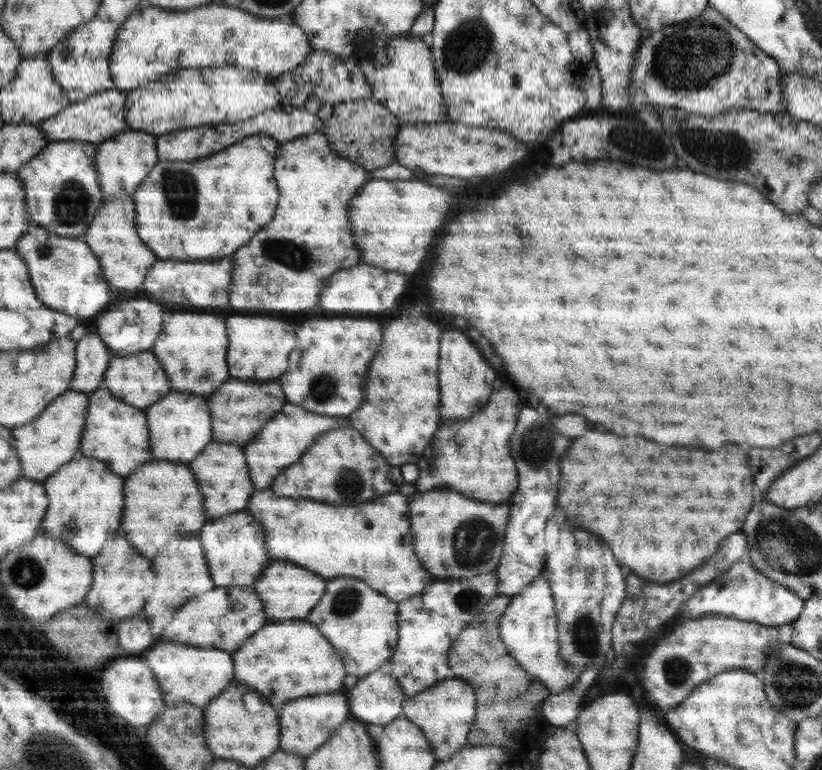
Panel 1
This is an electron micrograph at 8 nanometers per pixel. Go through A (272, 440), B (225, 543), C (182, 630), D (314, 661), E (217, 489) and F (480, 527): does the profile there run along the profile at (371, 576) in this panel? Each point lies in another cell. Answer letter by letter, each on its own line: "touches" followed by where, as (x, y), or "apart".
A: touches (261, 489)
B: touches (262, 533)
C: apart
D: apart
E: touches (247, 502)
F: touches (411, 542)

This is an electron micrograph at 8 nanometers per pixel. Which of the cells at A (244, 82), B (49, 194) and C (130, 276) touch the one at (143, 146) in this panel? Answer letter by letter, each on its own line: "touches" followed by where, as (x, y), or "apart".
A: touches (141, 131)
B: touches (96, 174)
C: touches (118, 193)

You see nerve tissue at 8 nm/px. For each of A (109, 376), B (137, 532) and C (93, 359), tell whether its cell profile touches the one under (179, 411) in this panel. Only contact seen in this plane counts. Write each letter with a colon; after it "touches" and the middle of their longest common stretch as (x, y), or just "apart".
A: touches (156, 399)
B: touches (167, 460)
C: apart

